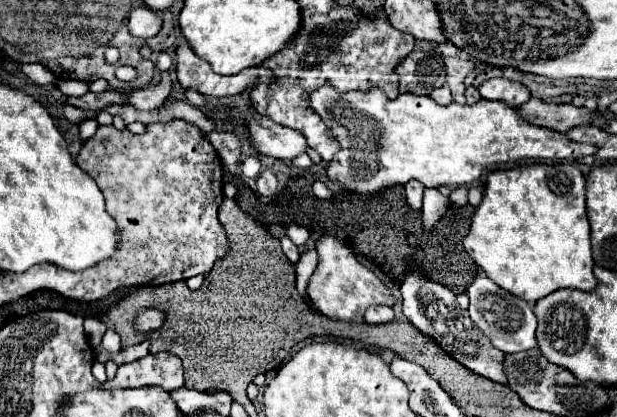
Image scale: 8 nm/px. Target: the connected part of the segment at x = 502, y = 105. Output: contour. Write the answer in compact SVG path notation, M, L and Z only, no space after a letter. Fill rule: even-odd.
M323 85L309 97L311 107L321 115L331 133L341 143L341 151L329 163L327 175L333 181L341 181L345 189L357 193L375 193L387 185L405 185L411 179L421 181L425 187L471 187L489 165L509 163L519 159L567 159L577 161L581 157L597 153L591 143L571 141L567 135L535 125L527 121L519 107L511 107L505 101L481 99L475 105L437 105L431 97L419 97L403 93L397 99L387 99L381 89L349 91L341 93L331 85Z

